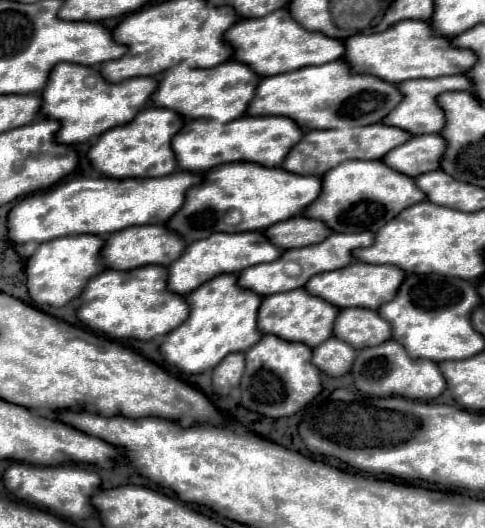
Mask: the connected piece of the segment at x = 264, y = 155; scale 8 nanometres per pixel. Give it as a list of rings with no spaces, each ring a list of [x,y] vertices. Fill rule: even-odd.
[[[246,115],[230,123],[206,123],[206,119],[192,119],[178,135],[174,135],[172,151],[182,171],[202,173],[210,167],[234,161],[280,167],[282,159],[286,159],[286,151],[290,151],[290,147],[294,147],[294,143],[298,143],[302,135],[304,131],[302,127],[298,127],[298,123],[294,123],[294,119],[274,115]]]

